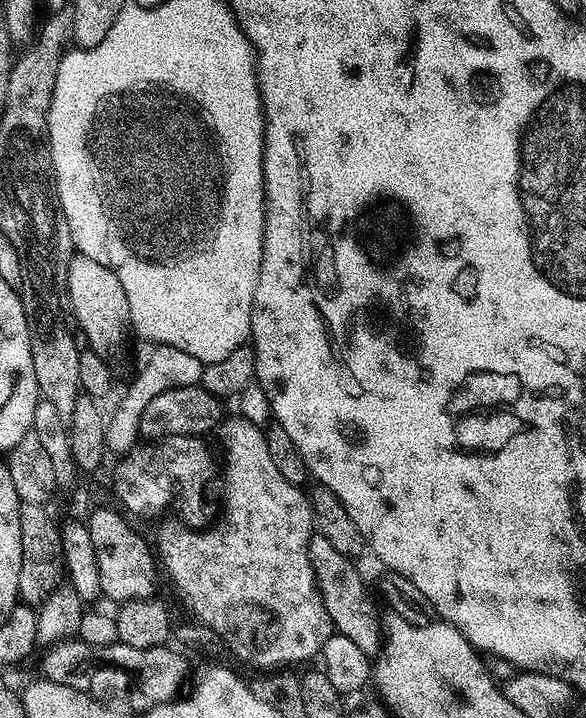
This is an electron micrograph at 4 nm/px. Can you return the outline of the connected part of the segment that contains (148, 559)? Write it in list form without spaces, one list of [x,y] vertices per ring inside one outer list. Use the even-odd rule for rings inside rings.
[[[93,507],[86,516],[90,539],[94,541],[94,554],[98,558],[98,575],[102,577],[102,593],[115,602],[146,600],[155,593],[152,591],[156,588],[158,560],[153,549],[152,552],[148,549],[147,542],[128,525],[129,517],[120,512]]]

